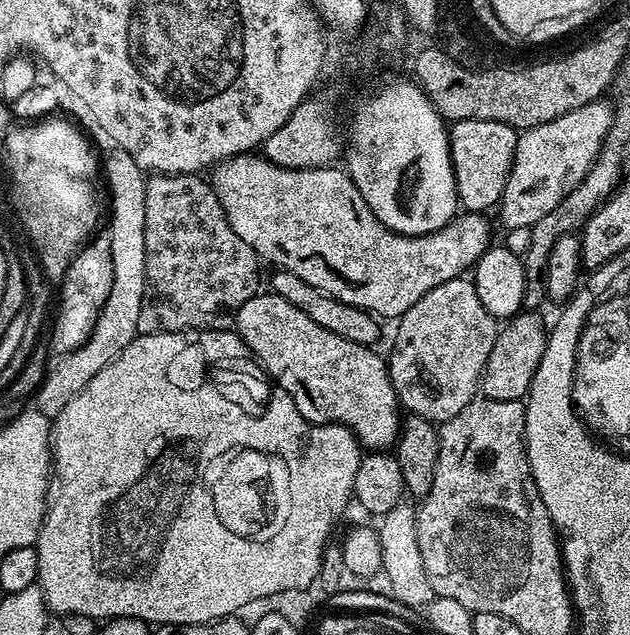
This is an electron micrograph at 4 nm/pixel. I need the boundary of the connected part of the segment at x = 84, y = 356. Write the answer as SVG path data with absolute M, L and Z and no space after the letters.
M116 149L108 157L108 162L103 162L102 173L106 178L106 189L112 192L112 226L110 226L110 243L113 244L113 285L110 287L109 297L105 301L105 305L101 307L100 313L96 317L93 331L84 343L77 350L70 351L68 354L53 356L48 362L48 370L44 376L44 382L40 384L40 390L36 392L34 398L35 408L42 411L42 415L46 415L49 419L55 419L62 411L62 407L66 407L66 403L70 403L70 399L74 395L78 395L82 391L82 387L86 387L86 383L90 383L90 379L94 379L94 375L98 375L98 371L102 371L102 367L106 367L111 363L122 351L126 351L126 347L130 347L130 343L138 336L138 311L142 311L142 299L144 298L144 288L146 287L146 180L145 170L138 167L138 163L134 163L134 159L130 159L130 155L126 155L126 151Z

